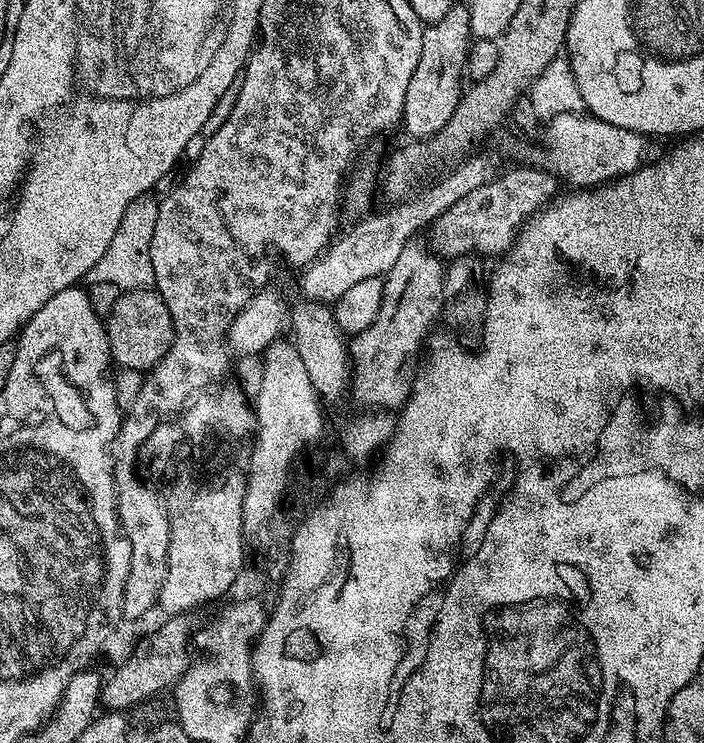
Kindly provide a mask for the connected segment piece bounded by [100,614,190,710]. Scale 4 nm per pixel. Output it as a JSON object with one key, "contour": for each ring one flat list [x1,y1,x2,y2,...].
{"contour":[[172,614,157,632,152,632,132,652,132,657,103,681,100,702,108,710,129,710,135,704,171,689,186,674,190,663,188,656,188,619,184,614]]}

